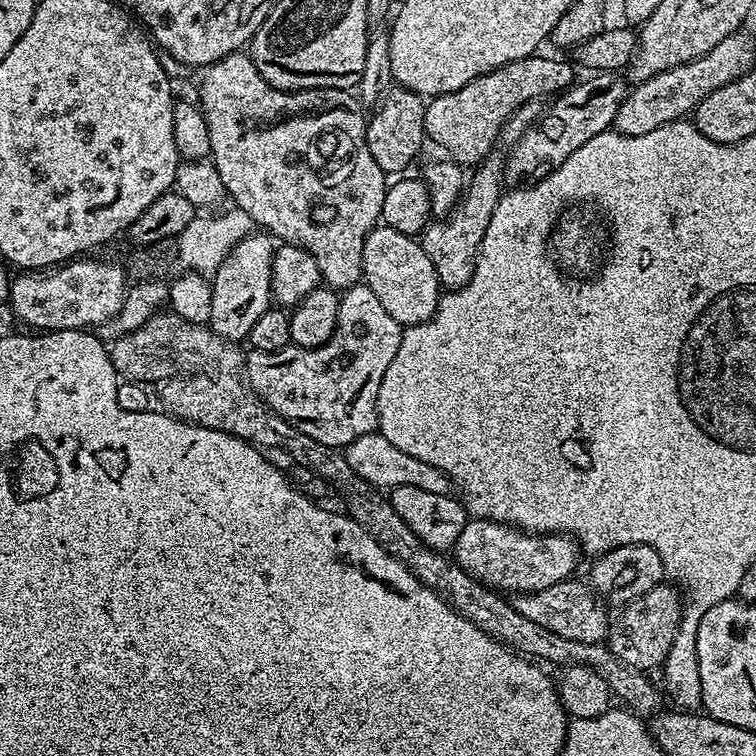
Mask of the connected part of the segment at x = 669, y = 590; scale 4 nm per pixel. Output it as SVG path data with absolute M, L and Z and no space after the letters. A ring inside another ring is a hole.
M662 582L646 594L623 605L620 617L615 617L606 641L607 648L626 667L641 673L651 673L651 668L659 669L674 646L674 638L680 629L680 619L684 613L684 600L679 588Z

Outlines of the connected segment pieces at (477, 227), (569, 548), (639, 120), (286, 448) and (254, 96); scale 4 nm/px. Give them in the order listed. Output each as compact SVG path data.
M493 154L480 161L473 171L477 172L473 176L471 173L467 181L460 203L448 213L445 220L433 219L418 237L420 245L430 256L440 283L445 289L466 286L466 282L470 282L476 269L476 255L480 252L486 226L490 226L490 218L500 201L502 189L505 187L503 184L506 184L506 164L501 157L499 160L498 156Z
M475 518L469 519L462 534L458 534L454 549L454 563L458 567L475 579L477 576L484 586L491 586L504 594L537 592L546 590L546 586L567 580L575 573L572 571L580 556L582 557L582 549L571 536L521 532L511 524Z
M741 30L730 34L722 38L722 42L718 42L718 46L714 46L714 50L710 50L705 56L699 56L670 70L662 70L662 74L654 74L654 78L635 85L618 106L615 131L624 136L650 134L650 130L658 130L658 126L666 126L695 113L700 103L714 90L738 79L753 67L752 40L746 32Z
M157 314L151 316L146 323L138 326L138 330L117 335L116 341L110 344L112 365L117 377L121 381L129 380L132 384L145 384L156 391L156 396L161 400L163 411L169 416L176 416L180 420L188 420L191 424L201 424L207 428L217 428L223 432L247 440L261 449L273 448L276 452L285 452L293 465L301 464L308 470L312 470L318 477L324 478L338 495L343 511L348 514L356 512L352 504L360 492L366 492L366 483L346 462L343 451L326 446L322 442L314 442L310 434L302 434L286 418L274 414L256 396L256 393L246 383L246 356L239 343L223 340L218 334L214 334L211 328L203 324L191 324L175 314Z
M243 51L231 52L226 58L207 65L203 69L204 81L200 84L200 97L198 103L204 112L206 126L210 126L210 146L212 147L211 163L215 164L218 174L224 183L225 193L232 196L232 204L241 208L246 214L250 214L253 225L265 233L271 234L277 241L285 244L297 244L300 248L306 248L309 254L318 262L320 279L329 288L347 290L354 284L361 283L362 275L362 250L365 235L377 227L381 219L380 211L386 191L386 174L374 162L374 158L368 149L368 143L364 137L366 127L366 112L359 99L348 92L343 92L343 87L325 88L323 86L305 86L299 90L285 90L268 84L262 78L262 74L254 66L251 55Z

